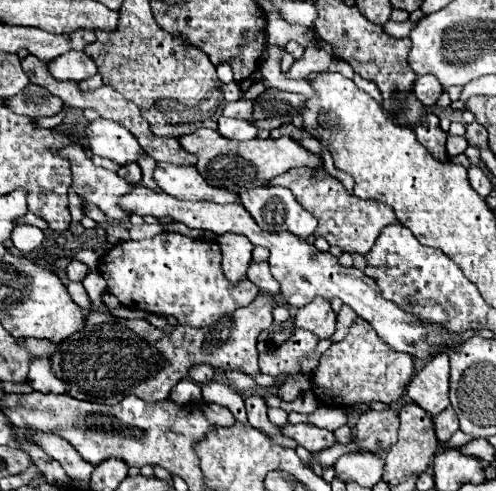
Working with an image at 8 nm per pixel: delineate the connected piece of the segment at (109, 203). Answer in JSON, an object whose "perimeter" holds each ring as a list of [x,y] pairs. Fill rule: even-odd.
{"perimeter":[[[67,146],[59,152],[63,158],[69,158],[73,172],[73,190],[85,200],[99,206],[109,218],[121,220],[127,218],[129,212],[121,210],[119,198],[129,194],[135,186],[127,180],[119,178],[117,172],[97,168],[85,154],[81,146]]]}

